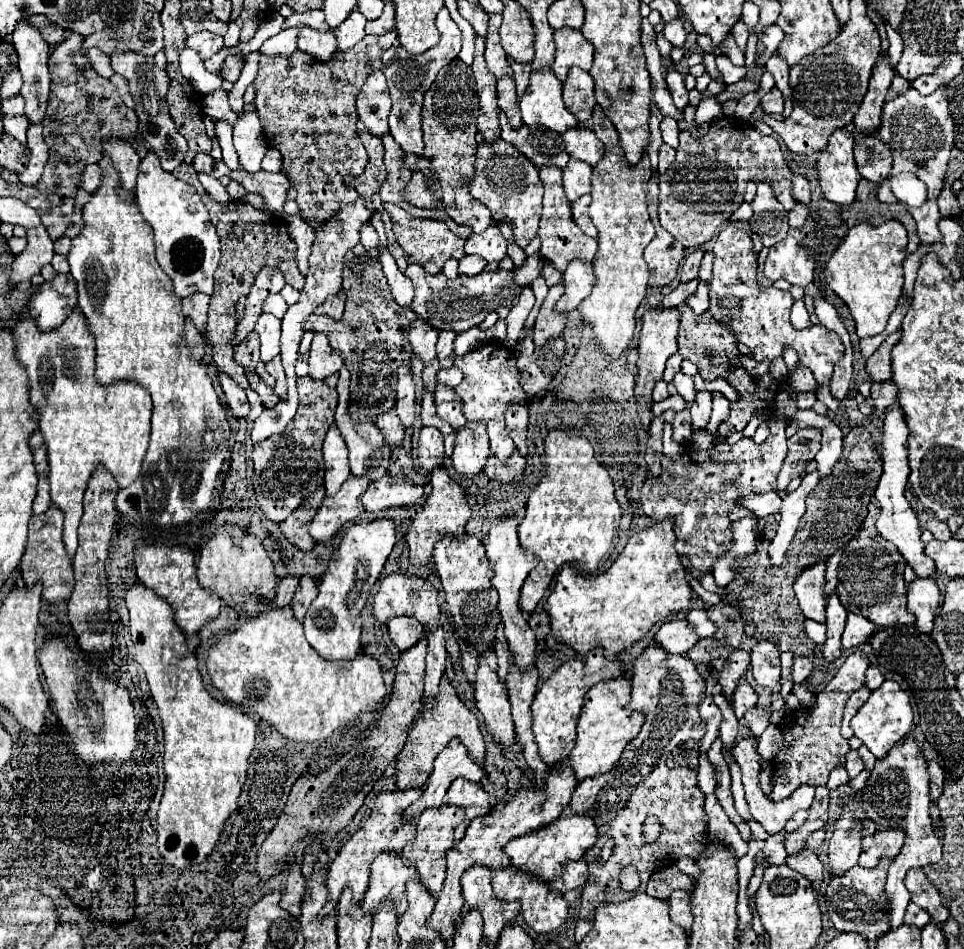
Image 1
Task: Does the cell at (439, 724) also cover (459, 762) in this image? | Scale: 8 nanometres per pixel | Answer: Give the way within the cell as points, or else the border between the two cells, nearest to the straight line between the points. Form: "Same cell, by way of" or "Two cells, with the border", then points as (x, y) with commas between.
Two cells, with the border (423, 787), (425, 781), (429, 778), (434, 758), (437, 758), (437, 755), (453, 739), (461, 741), (468, 749), (469, 757), (475, 763), (482, 765)

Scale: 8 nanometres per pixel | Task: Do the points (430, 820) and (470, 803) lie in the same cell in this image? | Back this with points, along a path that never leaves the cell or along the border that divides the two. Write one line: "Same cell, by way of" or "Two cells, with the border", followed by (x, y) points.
Two cells, with the border (446, 804), (460, 807), (465, 812), (464, 821), (455, 829), (454, 843)

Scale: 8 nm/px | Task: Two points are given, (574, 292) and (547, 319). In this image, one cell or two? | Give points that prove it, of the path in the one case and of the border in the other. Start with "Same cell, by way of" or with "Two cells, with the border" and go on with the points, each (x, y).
Two cells, with the border (562, 283), (563, 292), (561, 298), (557, 301), (554, 310), (558, 314), (565, 314), (567, 316)

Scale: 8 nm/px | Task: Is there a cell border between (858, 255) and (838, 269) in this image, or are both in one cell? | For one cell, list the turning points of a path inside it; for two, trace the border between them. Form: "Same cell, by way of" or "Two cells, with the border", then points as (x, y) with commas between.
Same cell, by way of (848, 262)

